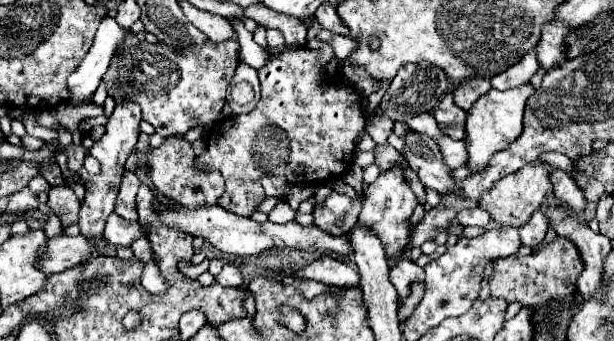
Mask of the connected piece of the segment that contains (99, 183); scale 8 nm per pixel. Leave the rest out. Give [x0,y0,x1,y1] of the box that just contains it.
[79,99,141,235]

